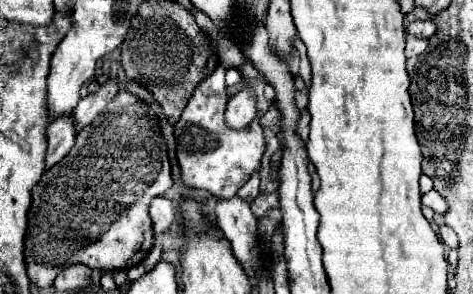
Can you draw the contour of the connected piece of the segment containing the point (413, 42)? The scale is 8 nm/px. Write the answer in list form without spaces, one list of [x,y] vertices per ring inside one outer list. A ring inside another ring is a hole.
[[[407,38],[407,48],[405,48],[407,58],[423,54],[423,50],[427,48],[427,44],[429,44],[429,42],[427,42],[427,40],[421,40],[421,38]]]

